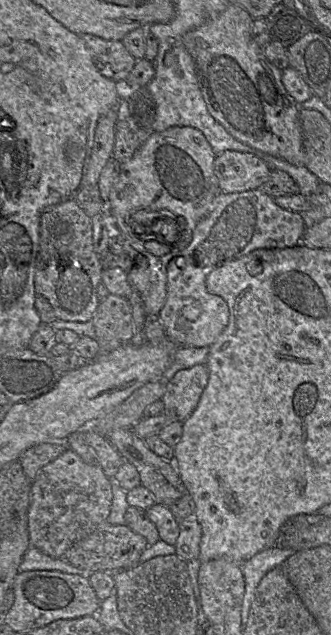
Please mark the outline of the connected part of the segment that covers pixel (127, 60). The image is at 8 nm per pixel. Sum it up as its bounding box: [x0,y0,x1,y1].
[79,35,136,85]

